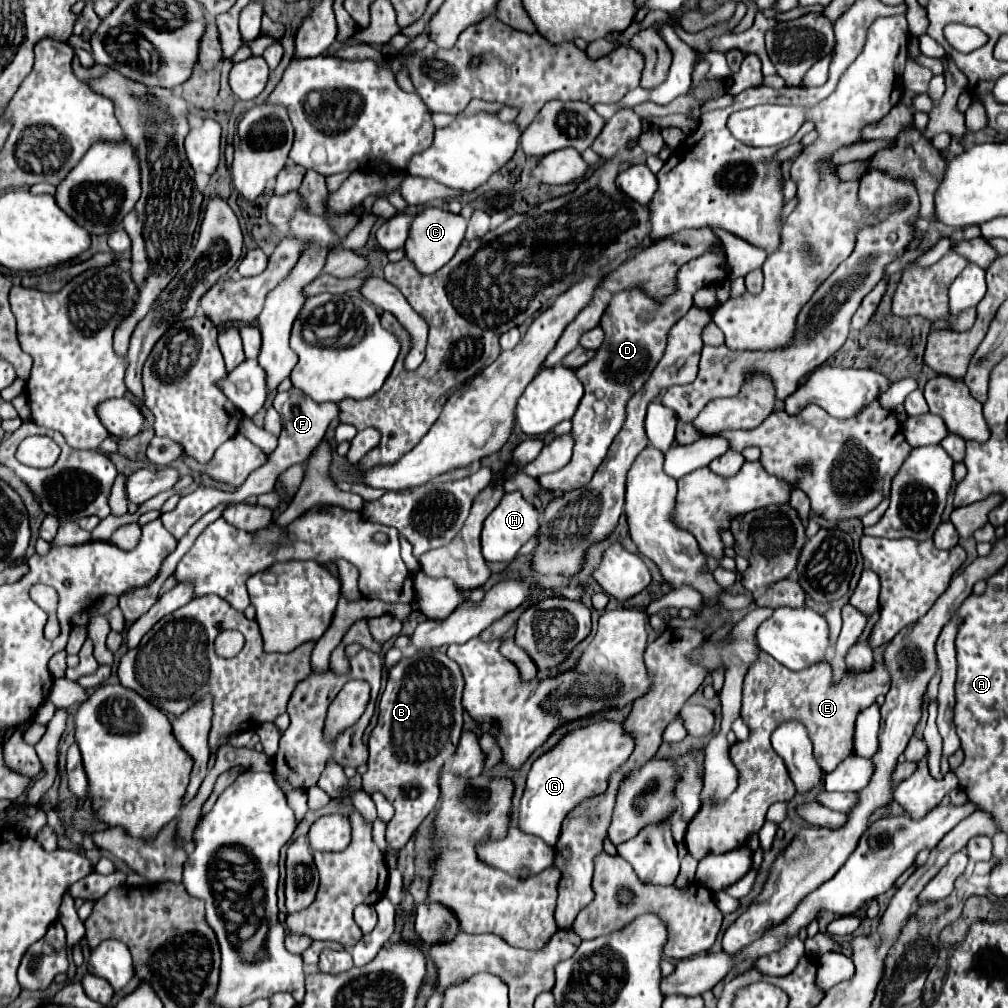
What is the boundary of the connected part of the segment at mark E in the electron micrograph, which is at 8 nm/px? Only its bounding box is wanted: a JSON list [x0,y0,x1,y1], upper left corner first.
[684,652,890,860]

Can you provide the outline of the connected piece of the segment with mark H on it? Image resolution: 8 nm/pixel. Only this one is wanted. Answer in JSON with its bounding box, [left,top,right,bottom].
[482,492,538,562]

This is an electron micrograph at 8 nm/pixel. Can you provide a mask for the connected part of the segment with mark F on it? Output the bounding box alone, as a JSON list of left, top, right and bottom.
[230,388,340,504]

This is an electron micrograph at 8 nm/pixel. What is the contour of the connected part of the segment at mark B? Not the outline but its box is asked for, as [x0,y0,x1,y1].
[362,650,464,850]

